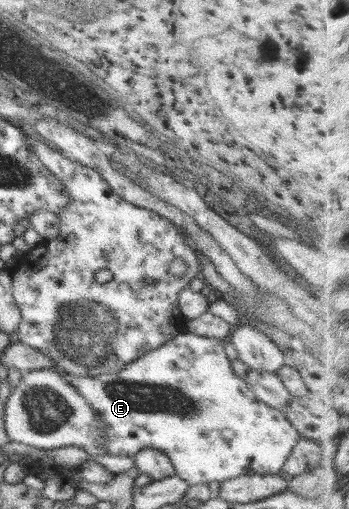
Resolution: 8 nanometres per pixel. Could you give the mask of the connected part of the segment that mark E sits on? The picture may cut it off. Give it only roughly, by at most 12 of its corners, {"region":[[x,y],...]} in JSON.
{"region":[[184,331],[109,374],[62,373],[110,456],[188,486],[279,475],[301,436]]}

